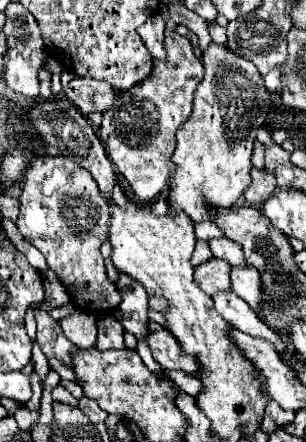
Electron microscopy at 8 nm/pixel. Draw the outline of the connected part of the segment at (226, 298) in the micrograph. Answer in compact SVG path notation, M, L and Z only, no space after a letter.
M233 291L218 292L212 296L212 300L216 311L234 328L256 338L264 338L272 342L278 352L284 352L280 338L264 322L260 322L256 312L252 312L252 308L248 308L248 304L244 304L244 300L240 300Z

